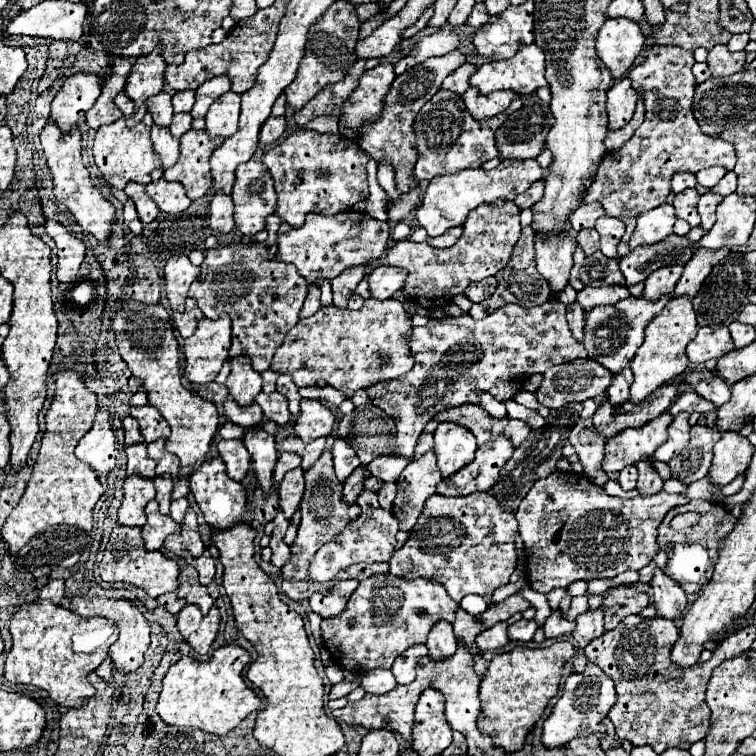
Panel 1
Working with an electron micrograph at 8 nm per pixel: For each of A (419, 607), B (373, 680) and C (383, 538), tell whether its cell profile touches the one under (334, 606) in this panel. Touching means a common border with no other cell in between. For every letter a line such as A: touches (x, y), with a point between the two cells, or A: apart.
A: touches (345, 605)
B: apart
C: touches (329, 588)

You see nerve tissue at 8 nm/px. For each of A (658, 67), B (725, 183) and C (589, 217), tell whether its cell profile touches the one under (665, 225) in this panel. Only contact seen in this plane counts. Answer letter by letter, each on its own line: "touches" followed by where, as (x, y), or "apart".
A: touches (635, 222)
B: apart
C: apart

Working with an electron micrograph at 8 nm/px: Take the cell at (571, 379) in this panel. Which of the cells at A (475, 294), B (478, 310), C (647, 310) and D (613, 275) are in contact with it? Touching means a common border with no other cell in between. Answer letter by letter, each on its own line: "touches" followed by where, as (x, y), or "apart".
A: apart
B: apart
C: touches (601, 364)
D: apart

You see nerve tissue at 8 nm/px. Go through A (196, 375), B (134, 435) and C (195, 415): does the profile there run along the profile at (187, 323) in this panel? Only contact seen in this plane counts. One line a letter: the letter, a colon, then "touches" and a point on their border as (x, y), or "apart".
A: touches (195, 329)
B: apart
C: touches (171, 321)

